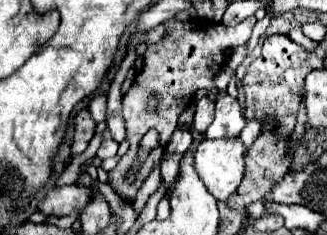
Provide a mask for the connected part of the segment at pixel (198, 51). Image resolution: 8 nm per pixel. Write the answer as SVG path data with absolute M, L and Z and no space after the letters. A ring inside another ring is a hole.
M251 16L251 18L239 22L237 26L231 26L231 28L223 26L223 24L217 24L217 22L211 22L211 20L201 20L201 18L193 18L189 22L179 22L179 20L171 18L171 20L165 22L165 28L167 28L165 38L147 48L143 70L137 74L133 86L123 94L123 118L125 118L125 124L127 124L125 140L129 142L129 150L119 160L119 164L109 172L109 184L121 198L125 198L129 202L135 200L135 196L137 196L139 188L143 186L145 178L151 174L153 166L161 160L173 132L179 128L179 116L195 100L197 90L207 90L207 98L217 100L219 90L215 86L215 76L221 72L221 68L227 62L227 56L231 54L231 50L235 50L237 46L243 46L249 40L255 22L257 22L255 16ZM151 92L161 94L159 110L153 112L153 114L149 114L145 110L145 102L147 102L147 96ZM151 128L155 128L159 132L161 146L155 148L149 154L149 158L145 160L145 164L139 170L139 176L137 176L135 184L123 184L123 180L121 180L123 170L127 170L133 164L135 154L137 154L137 142Z

